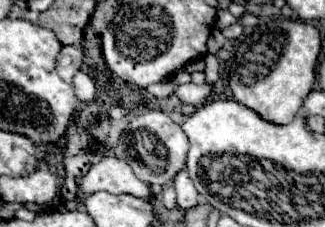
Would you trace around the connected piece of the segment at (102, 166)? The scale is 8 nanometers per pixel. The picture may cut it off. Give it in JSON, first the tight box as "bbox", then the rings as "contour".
{"bbox":[78,157,150,199],"contour":[[[102,157],[100,163],[92,165],[90,171],[78,179],[78,187],[92,195],[96,191],[108,191],[112,195],[130,193],[134,197],[150,199],[150,185],[136,179],[132,167],[126,161],[120,161],[116,157]]]}

